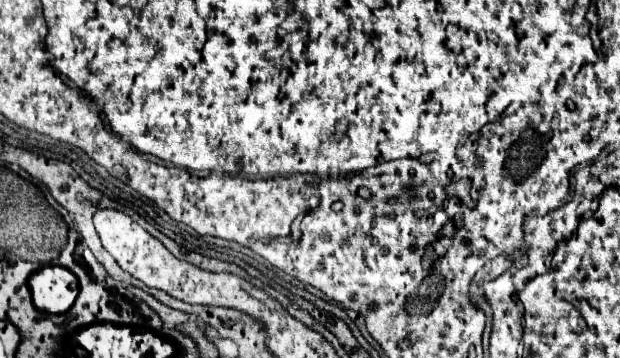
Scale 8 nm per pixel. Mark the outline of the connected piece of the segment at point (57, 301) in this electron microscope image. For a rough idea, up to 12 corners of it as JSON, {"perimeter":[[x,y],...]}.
{"perimeter":[[62,266],[28,278],[40,312],[64,314],[78,296],[78,278]]}

